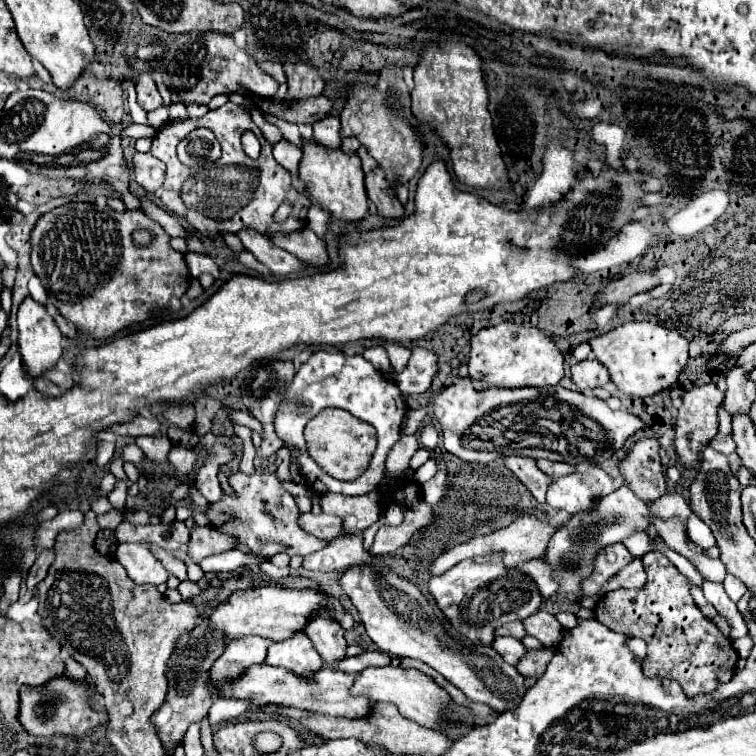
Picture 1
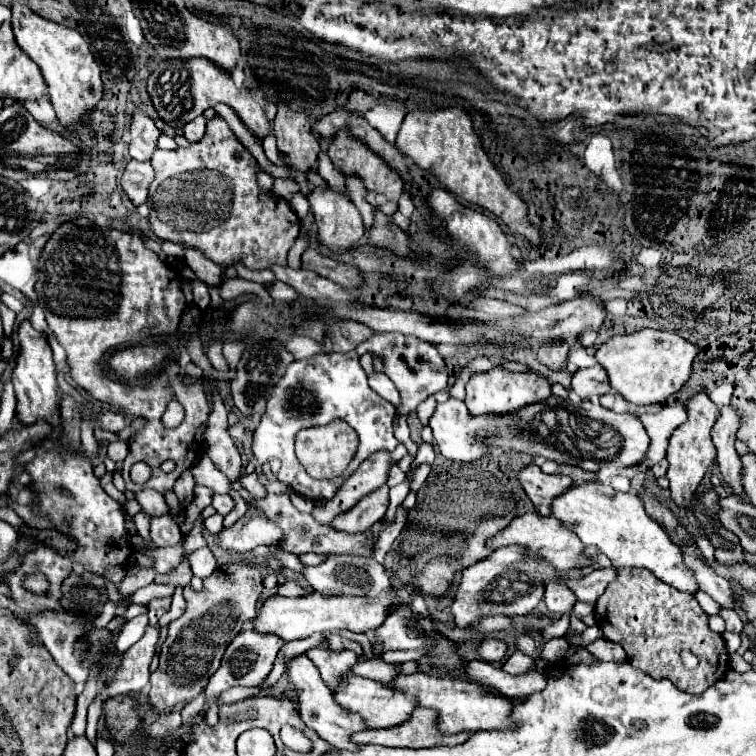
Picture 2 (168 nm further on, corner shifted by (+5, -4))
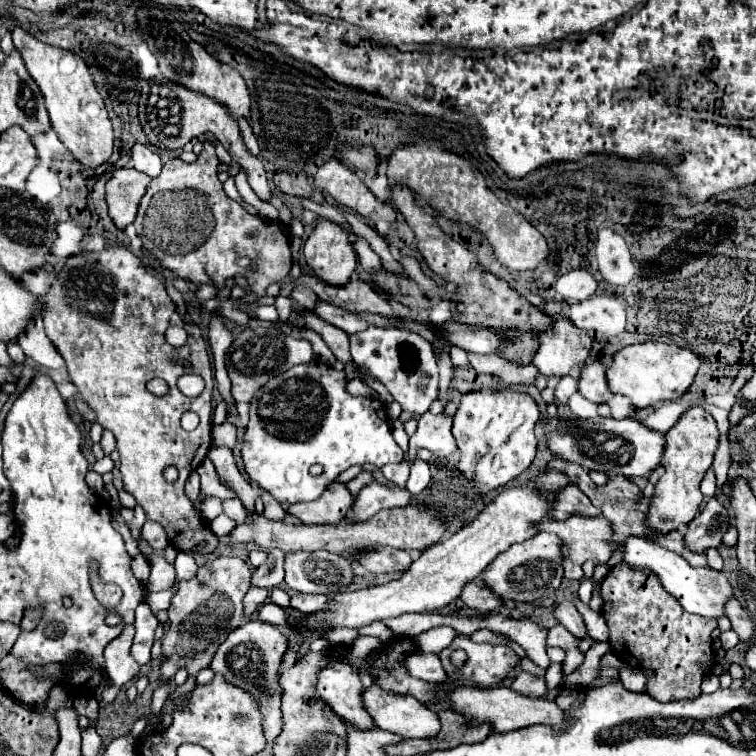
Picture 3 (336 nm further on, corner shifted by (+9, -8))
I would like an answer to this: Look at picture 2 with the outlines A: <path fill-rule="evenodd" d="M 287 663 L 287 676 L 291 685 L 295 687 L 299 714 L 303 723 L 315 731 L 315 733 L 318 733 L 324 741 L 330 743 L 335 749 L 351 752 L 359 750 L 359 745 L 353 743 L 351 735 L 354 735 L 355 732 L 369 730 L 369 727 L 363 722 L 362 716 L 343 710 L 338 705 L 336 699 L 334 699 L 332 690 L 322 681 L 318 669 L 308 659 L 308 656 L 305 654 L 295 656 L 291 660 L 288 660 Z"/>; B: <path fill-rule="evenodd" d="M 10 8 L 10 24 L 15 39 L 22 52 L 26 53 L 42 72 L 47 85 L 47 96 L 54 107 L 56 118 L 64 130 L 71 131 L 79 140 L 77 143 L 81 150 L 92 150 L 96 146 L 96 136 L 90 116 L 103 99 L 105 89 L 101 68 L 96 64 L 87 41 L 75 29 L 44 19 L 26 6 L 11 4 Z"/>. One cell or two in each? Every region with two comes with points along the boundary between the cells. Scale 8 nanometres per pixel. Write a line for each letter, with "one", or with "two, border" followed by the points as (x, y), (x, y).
A: one
B: one

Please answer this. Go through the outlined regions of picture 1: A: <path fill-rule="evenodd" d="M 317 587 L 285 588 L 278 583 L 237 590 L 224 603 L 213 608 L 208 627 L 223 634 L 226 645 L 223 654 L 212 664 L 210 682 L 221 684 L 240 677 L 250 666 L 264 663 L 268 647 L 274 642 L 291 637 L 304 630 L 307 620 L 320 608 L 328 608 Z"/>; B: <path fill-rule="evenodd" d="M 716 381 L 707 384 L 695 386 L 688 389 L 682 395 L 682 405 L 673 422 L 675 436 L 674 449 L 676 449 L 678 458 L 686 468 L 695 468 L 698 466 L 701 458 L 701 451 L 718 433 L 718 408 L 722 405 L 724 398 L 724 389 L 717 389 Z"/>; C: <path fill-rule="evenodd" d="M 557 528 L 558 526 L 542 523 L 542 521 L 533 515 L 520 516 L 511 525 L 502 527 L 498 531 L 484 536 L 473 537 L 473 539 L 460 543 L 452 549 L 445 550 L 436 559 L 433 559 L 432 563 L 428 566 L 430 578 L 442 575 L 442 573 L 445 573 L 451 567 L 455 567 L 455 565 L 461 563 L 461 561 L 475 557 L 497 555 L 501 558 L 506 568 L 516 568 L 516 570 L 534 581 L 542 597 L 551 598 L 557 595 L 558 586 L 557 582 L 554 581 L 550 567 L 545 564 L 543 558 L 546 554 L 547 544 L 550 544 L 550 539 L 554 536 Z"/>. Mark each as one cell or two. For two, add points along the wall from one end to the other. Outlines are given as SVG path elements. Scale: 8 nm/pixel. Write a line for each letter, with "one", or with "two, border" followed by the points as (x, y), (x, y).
A: two, border (226, 642), (232, 638), (246, 635), (263, 636), (273, 642)
B: one
C: two, border (542, 558), (535, 557), (522, 560), (516, 567)

